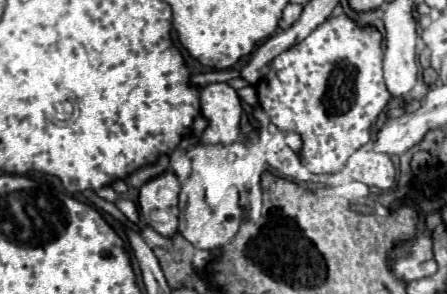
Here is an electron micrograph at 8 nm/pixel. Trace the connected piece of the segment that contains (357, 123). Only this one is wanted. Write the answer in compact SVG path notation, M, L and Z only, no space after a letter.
M336 16L320 24L308 38L294 48L276 56L266 76L266 86L258 88L262 110L270 116L272 124L284 132L302 134L304 148L300 160L316 174L340 172L348 156L370 140L370 124L390 102L382 76L382 36L376 28L360 28L348 16Z

